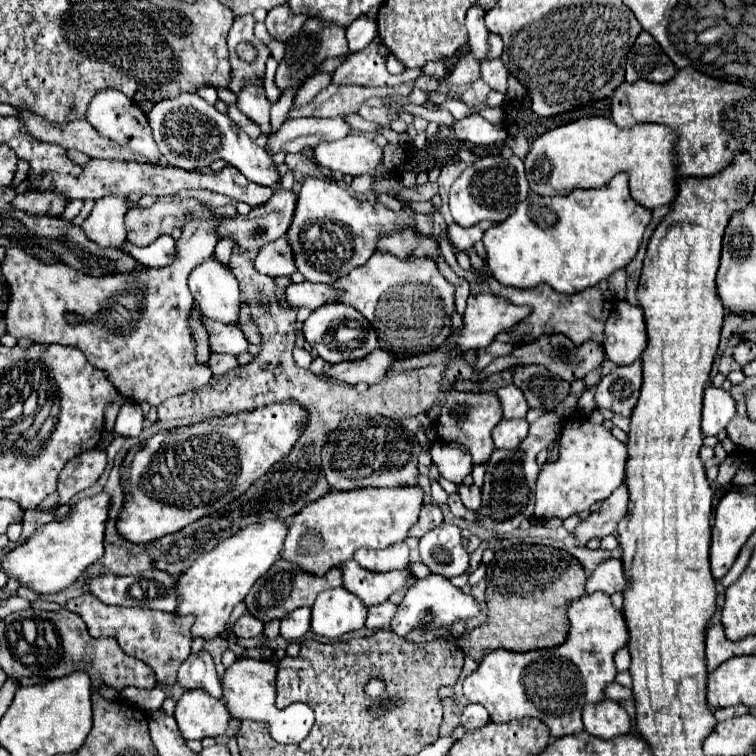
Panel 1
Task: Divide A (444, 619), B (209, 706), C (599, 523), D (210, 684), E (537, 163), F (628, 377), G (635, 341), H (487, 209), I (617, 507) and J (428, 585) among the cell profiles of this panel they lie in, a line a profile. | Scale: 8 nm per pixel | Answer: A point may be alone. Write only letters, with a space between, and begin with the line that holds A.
A J
B
C I
D
E
F
G
H

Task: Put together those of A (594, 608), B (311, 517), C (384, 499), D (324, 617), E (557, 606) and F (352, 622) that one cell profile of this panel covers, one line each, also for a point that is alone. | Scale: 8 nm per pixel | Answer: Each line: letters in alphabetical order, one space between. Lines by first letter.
A
B C
D F
E

